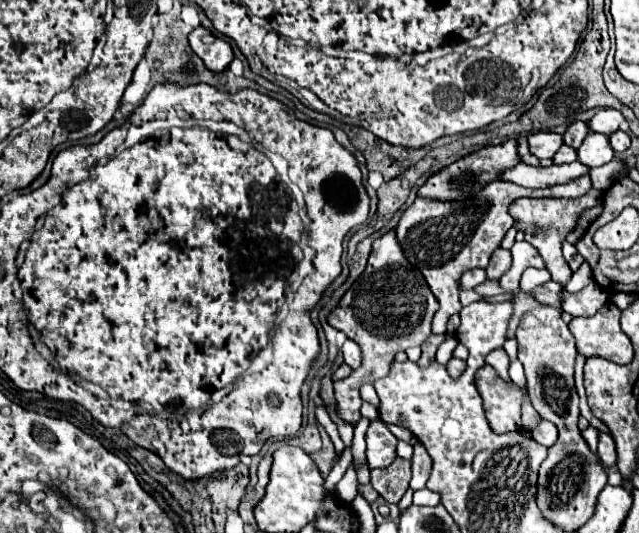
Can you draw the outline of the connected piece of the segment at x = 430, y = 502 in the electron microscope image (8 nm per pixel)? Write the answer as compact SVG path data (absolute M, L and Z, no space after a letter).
M423 488L423 490L417 490L413 494L413 504L419 504L419 506L439 506L441 504L441 496L429 488Z

